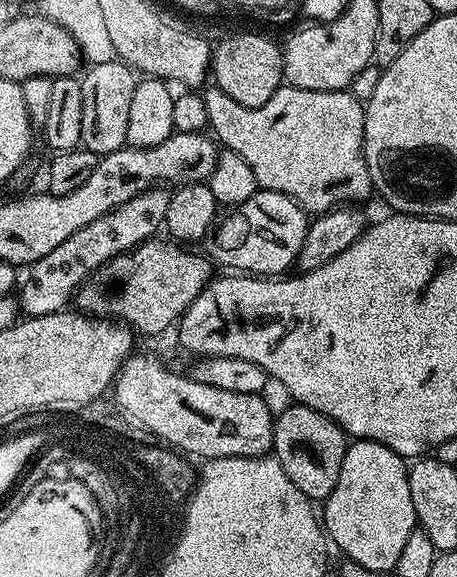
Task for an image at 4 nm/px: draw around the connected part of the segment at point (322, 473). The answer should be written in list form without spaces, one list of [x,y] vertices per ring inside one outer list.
[[[297,402],[289,405],[282,413],[277,413],[274,421],[273,455],[284,466],[284,474],[288,474],[296,487],[311,502],[324,502],[336,490],[336,482],[340,482],[340,466],[344,462],[344,454],[348,447],[348,437],[342,427],[332,418],[312,410]]]

